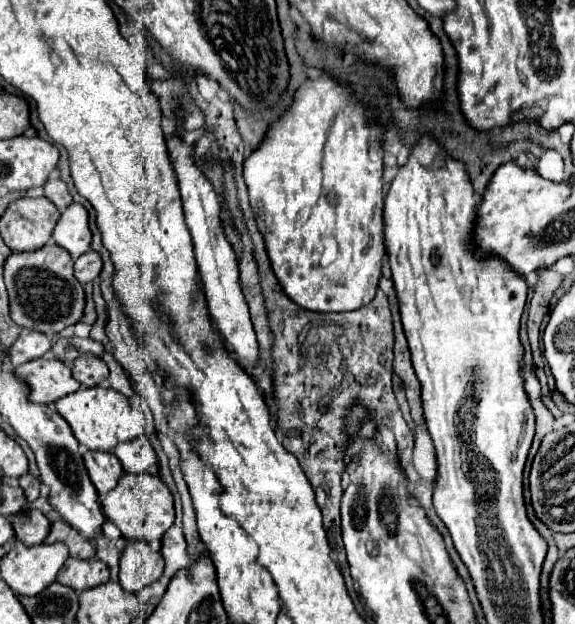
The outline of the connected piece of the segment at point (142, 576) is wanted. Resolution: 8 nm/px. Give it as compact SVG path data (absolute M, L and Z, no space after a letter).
M128 540L120 556L120 586L126 592L140 592L144 586L156 582L164 572L164 558L150 550L144 540Z

